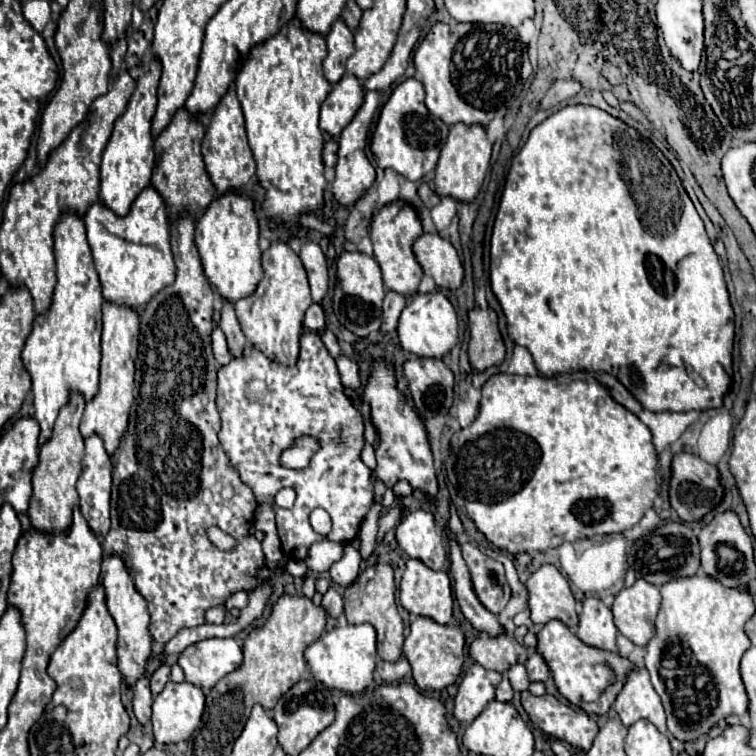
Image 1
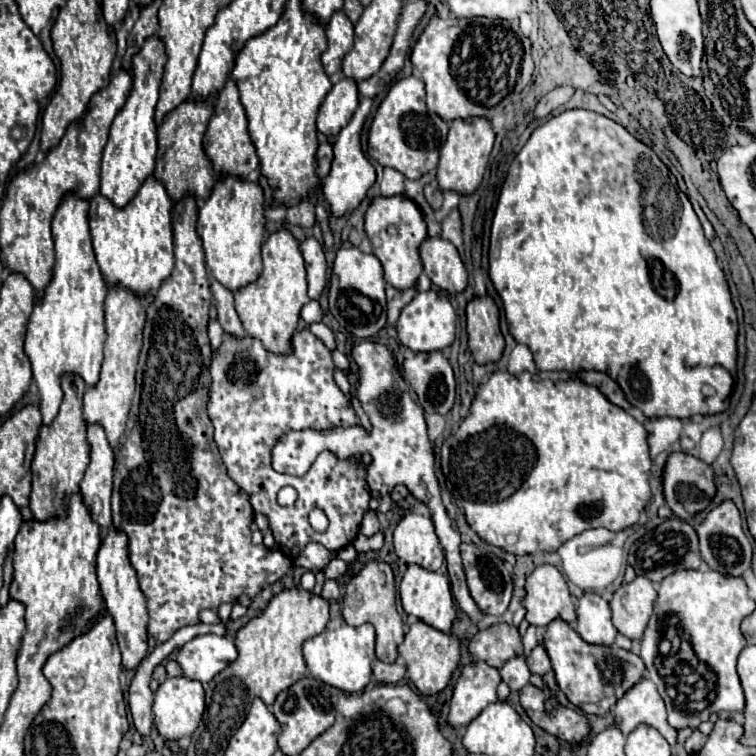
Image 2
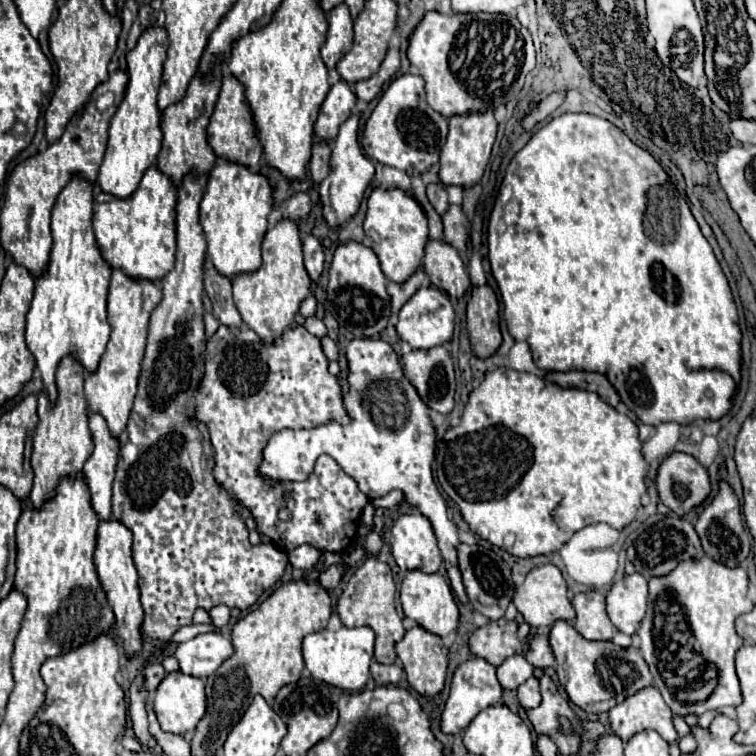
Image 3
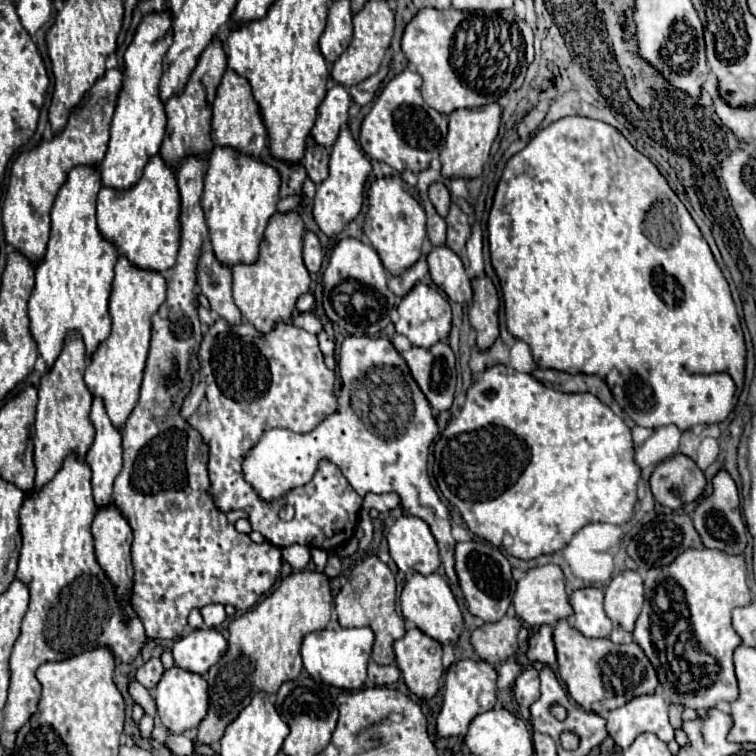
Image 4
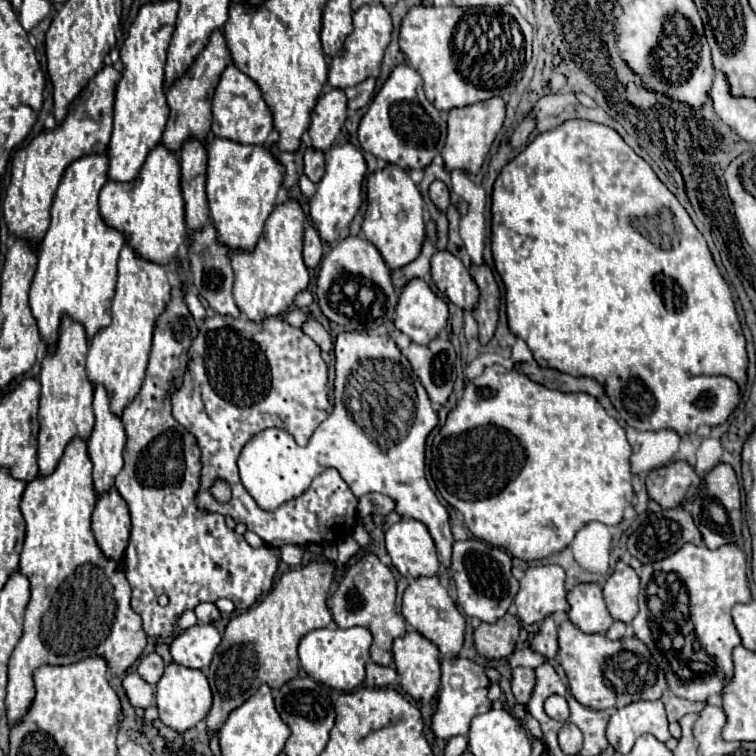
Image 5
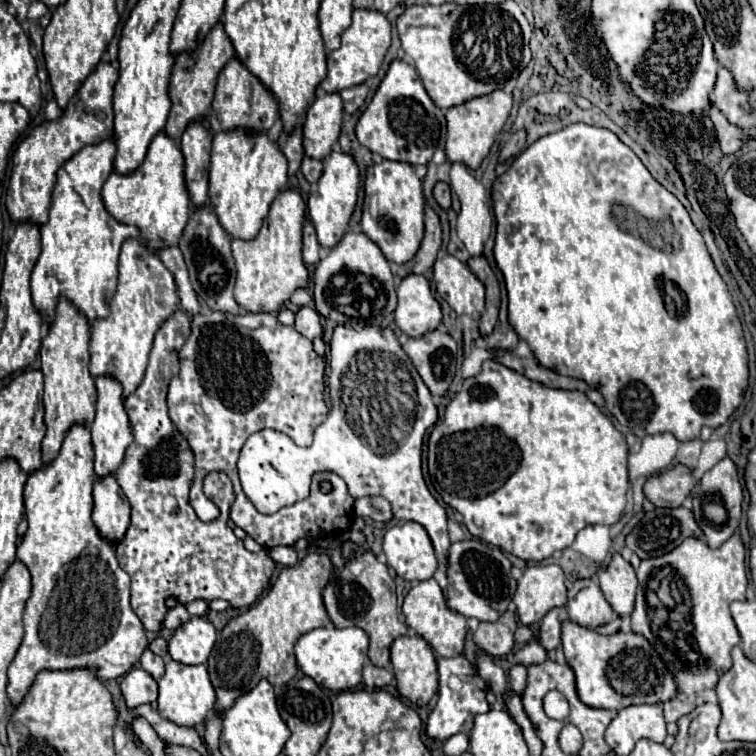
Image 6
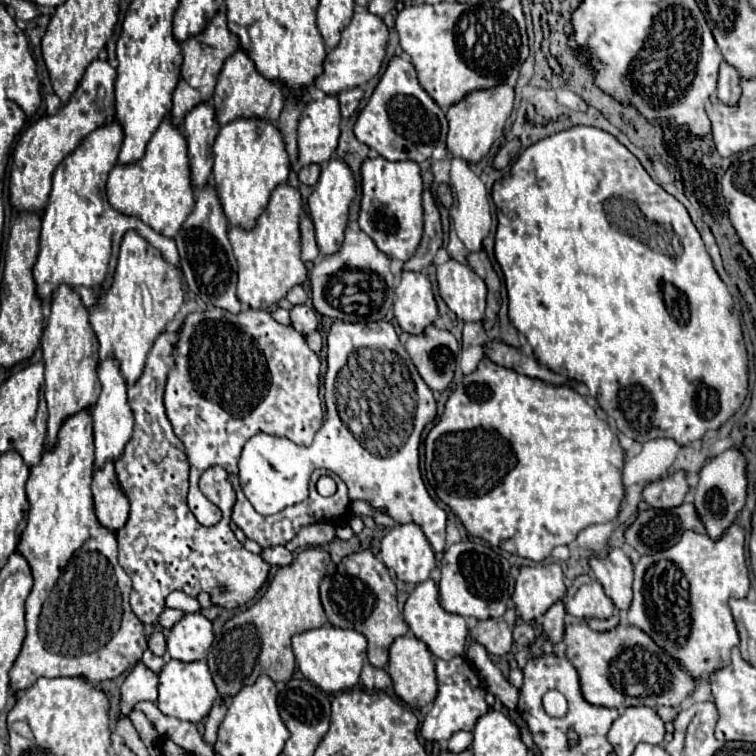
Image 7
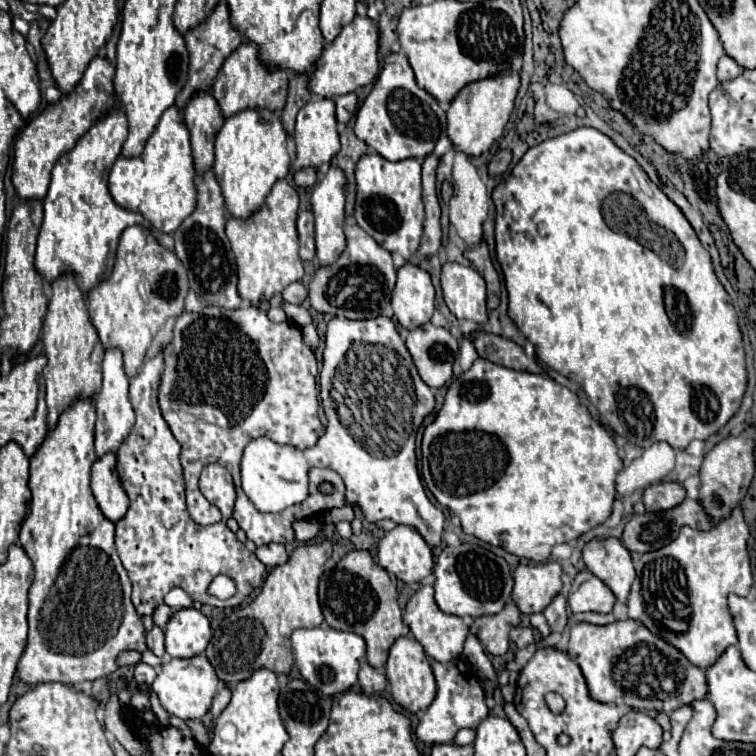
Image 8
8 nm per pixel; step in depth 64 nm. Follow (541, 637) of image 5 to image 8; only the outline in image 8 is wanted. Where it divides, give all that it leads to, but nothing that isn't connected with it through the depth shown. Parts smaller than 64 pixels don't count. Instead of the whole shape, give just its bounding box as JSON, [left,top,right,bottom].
[544,594,568,632]

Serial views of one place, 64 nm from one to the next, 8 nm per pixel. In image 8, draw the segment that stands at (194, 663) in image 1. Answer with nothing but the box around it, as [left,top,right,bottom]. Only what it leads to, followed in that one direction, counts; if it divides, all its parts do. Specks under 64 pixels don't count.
[164,608,210,658]

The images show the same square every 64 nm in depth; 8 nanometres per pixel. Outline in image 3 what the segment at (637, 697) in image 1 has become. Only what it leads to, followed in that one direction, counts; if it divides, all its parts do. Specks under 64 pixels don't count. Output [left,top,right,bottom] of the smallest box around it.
[608,686,678,742]

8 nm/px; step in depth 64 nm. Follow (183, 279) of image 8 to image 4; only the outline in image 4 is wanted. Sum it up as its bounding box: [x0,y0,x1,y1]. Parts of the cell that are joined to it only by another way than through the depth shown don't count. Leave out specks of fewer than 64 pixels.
[84,254,166,428]

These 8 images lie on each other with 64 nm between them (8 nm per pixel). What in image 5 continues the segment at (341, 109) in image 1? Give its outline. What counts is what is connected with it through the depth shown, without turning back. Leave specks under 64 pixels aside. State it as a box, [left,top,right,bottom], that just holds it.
[308,90,346,150]

